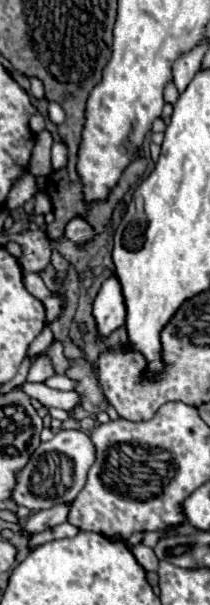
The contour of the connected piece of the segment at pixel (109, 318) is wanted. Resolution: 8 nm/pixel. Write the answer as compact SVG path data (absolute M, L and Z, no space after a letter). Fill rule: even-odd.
M111 276L103 282L93 304L93 316L97 320L101 336L107 336L109 332L125 324L127 308L123 308L123 292L119 288L117 276Z

